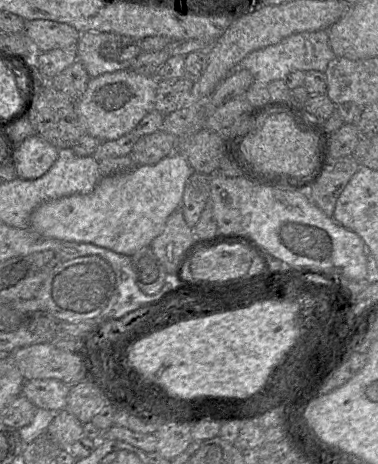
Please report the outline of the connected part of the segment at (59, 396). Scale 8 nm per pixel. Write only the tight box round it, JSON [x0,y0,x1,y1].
[22,379,70,411]

